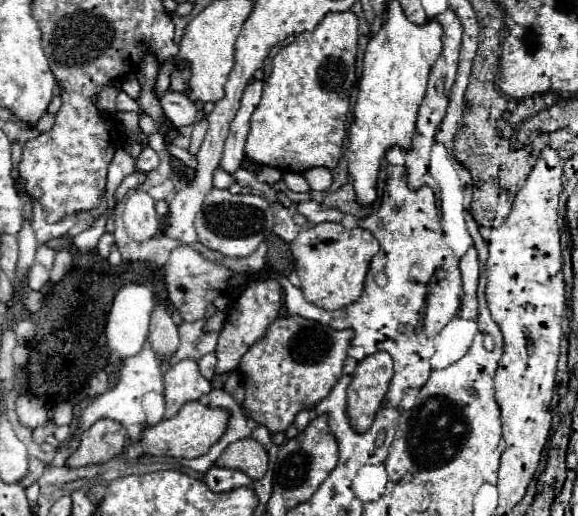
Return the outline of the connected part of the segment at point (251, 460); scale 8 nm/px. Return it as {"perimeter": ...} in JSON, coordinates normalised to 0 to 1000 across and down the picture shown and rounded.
{"perimeter":[[[420,849],[396,860],[372,899],[386,907],[410,907],[431,926],[452,930],[462,915],[462,876],[445,853]]]}

